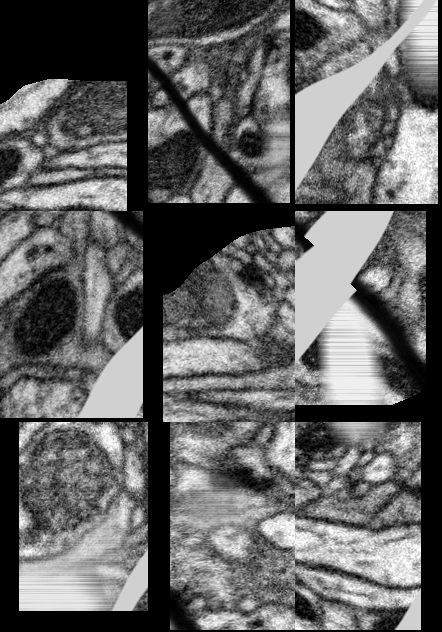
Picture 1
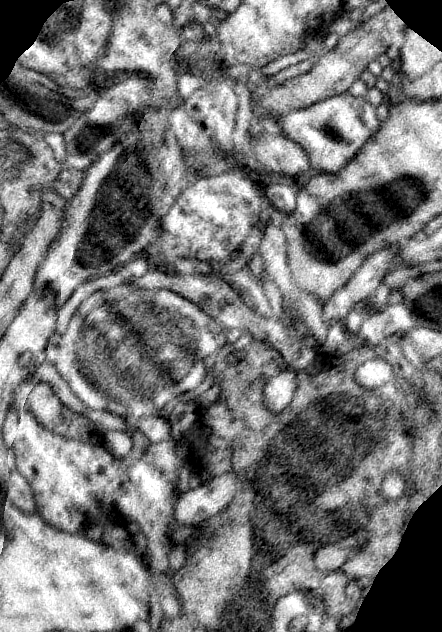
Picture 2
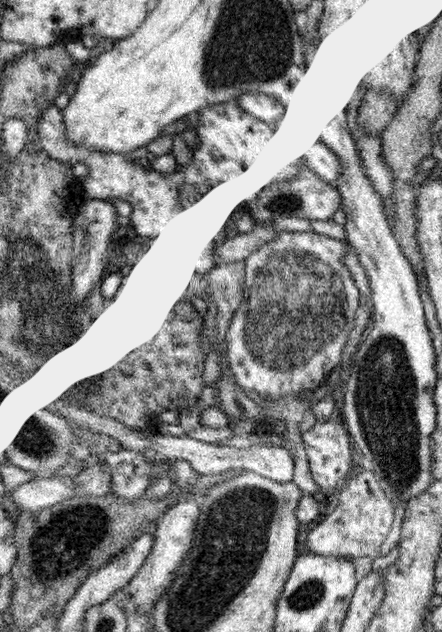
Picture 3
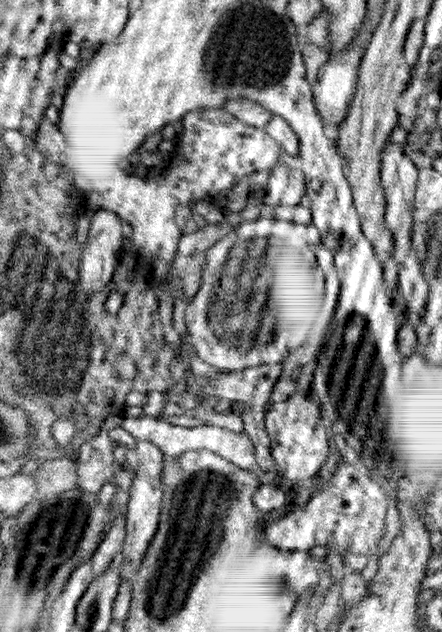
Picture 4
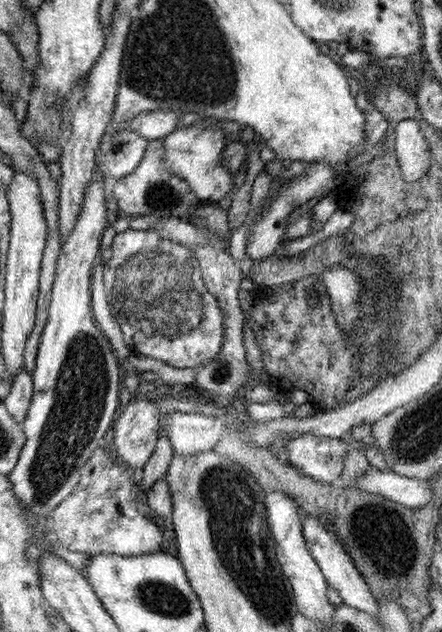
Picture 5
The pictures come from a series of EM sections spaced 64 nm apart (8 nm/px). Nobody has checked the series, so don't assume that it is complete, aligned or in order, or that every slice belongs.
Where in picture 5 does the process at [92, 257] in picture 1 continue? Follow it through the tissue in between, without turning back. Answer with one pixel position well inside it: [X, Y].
[408, 493]

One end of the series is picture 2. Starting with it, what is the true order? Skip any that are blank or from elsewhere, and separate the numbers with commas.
2, 4, 3, 5, 1

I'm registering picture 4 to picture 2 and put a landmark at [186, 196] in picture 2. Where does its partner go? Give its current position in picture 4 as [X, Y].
[325, 442]

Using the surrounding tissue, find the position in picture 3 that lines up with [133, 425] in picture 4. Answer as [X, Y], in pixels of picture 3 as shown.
[165, 442]

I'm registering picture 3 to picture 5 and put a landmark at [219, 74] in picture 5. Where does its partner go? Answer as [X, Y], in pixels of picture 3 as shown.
[212, 64]

